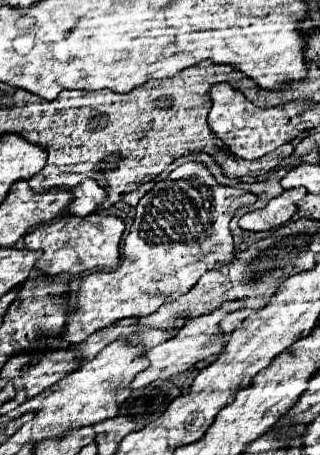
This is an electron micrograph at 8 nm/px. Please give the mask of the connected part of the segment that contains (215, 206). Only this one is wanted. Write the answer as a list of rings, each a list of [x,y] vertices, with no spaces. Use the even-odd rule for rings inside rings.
[[[188,161],[176,167],[164,181],[158,181],[152,187],[152,191],[148,191],[136,205],[136,217],[124,239],[120,265],[110,271],[94,271],[82,281],[80,291],[78,291],[76,311],[68,319],[66,331],[62,335],[64,341],[80,343],[88,335],[92,335],[96,329],[108,327],[120,319],[148,317],[154,311],[158,311],[158,307],[166,303],[170,295],[174,293],[180,295],[180,293],[190,291],[196,285],[196,281],[204,275],[204,271],[230,263],[234,259],[230,219],[234,217],[234,211],[238,207],[254,205],[256,199],[258,197],[250,191],[220,185],[204,163]]]

